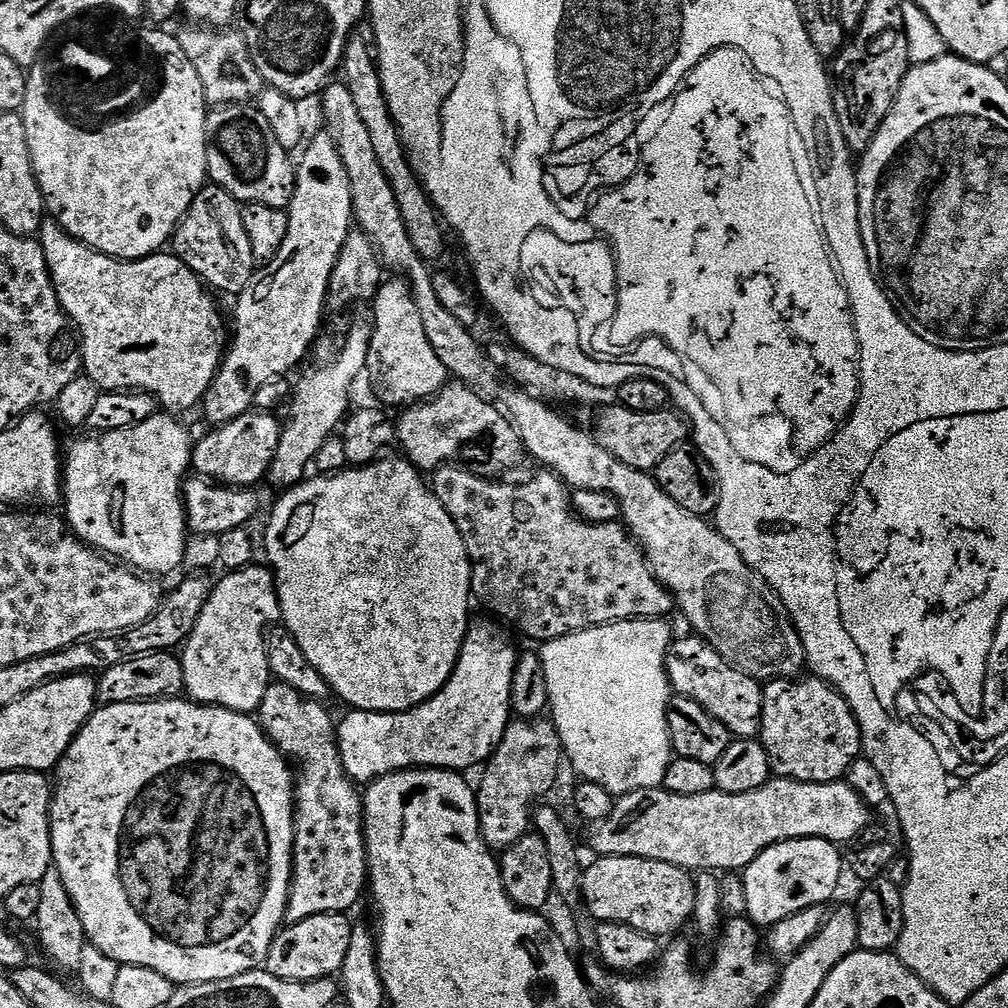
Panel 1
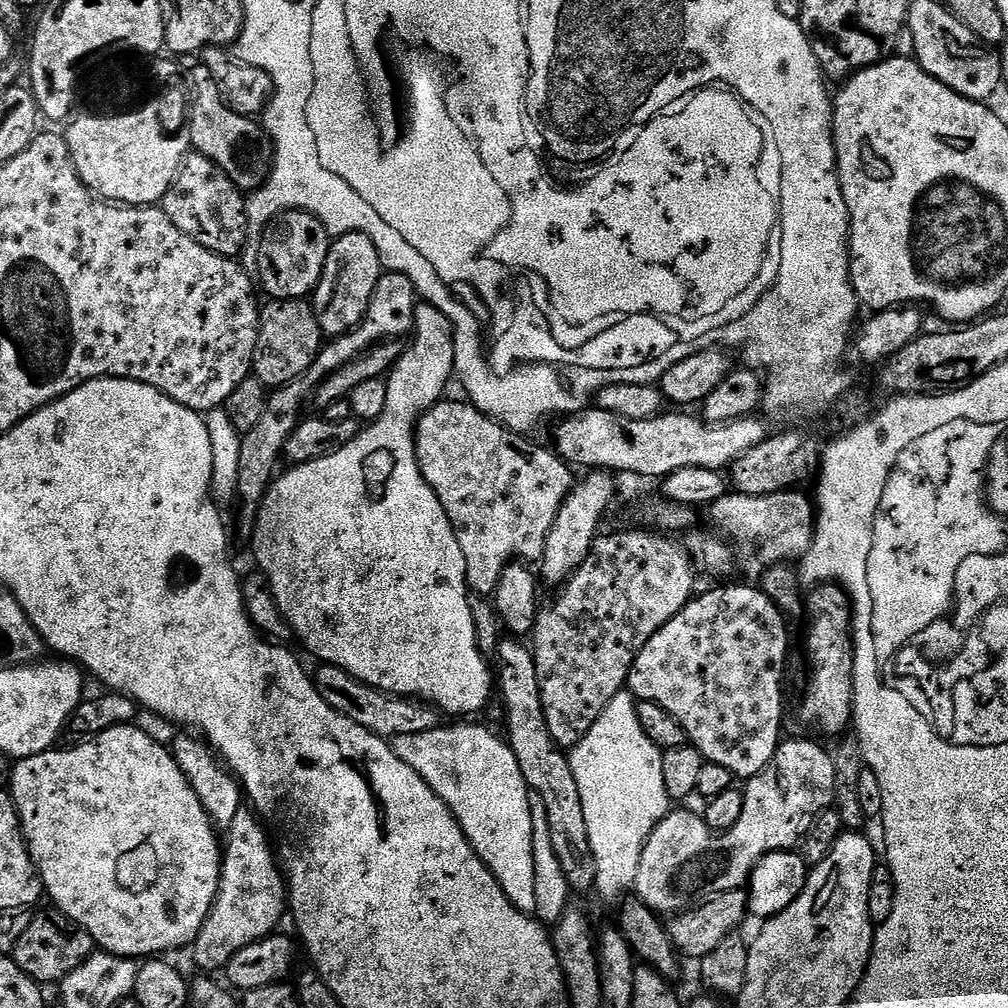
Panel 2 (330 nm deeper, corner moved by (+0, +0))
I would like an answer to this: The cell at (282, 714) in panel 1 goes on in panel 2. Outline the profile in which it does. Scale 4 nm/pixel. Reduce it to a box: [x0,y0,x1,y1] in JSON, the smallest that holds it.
[191,806,286,974]

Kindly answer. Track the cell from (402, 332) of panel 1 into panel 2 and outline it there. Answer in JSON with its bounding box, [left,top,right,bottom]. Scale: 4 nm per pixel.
[254,316,494,718]

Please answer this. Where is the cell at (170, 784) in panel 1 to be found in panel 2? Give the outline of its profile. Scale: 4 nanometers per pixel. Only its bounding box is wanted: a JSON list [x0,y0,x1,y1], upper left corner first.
[10,723,222,958]

